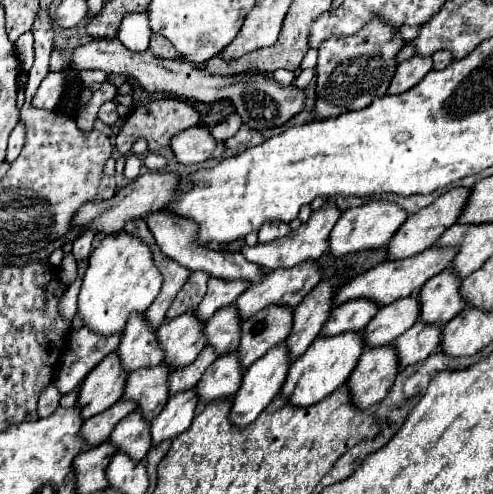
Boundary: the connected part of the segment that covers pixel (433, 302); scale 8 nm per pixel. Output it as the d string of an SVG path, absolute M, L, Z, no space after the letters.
M443 270L441 274L429 278L429 282L423 284L419 290L419 320L425 324L445 324L451 318L455 318L461 308L461 296L457 294L457 286L461 284L461 278L453 278L449 270Z

